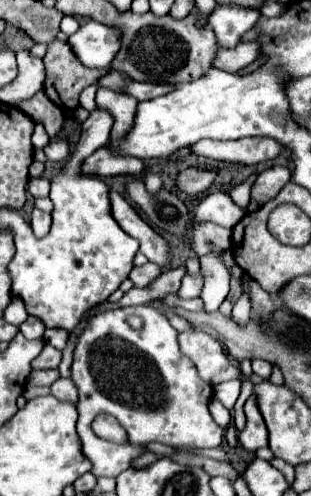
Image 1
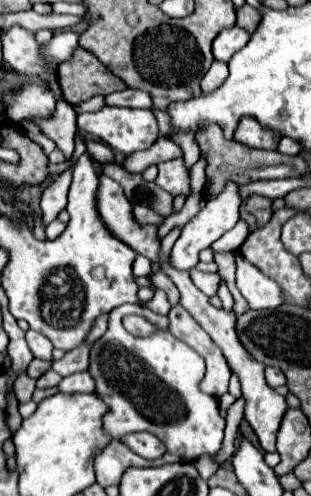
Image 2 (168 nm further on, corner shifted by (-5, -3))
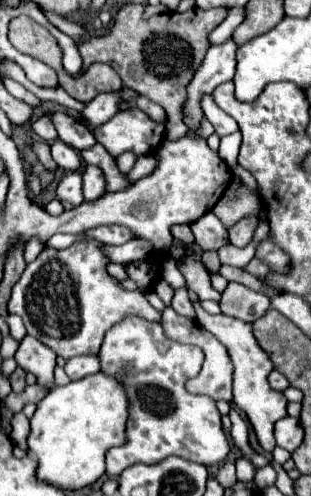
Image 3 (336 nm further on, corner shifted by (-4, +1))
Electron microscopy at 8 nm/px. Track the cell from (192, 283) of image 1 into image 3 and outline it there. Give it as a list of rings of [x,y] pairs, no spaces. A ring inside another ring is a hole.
[[[182,258],[178,262],[178,268],[180,272],[184,274],[186,278],[186,286],[188,290],[196,292],[200,300],[220,300],[220,294],[212,288],[210,284],[210,274],[208,270],[202,266],[202,262],[196,262],[192,258]]]

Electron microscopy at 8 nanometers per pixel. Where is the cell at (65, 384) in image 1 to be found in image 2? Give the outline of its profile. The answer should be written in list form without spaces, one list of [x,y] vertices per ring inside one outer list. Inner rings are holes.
[[[89,370],[75,372],[75,374],[61,380],[59,390],[61,392],[95,392],[95,380],[89,374]]]

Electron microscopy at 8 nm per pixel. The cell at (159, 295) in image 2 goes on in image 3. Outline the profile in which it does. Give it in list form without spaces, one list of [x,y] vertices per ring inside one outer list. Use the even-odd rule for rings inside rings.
[[[164,279],[157,280],[154,284],[153,290],[156,292],[156,294],[158,294],[166,306],[171,305],[174,290]]]

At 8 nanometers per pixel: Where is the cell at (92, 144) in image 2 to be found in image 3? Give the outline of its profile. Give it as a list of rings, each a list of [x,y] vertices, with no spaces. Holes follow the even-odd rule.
[[[46,112],[46,116],[52,118],[52,124],[56,126],[58,138],[64,144],[68,144],[68,146],[72,146],[72,148],[76,148],[80,152],[88,150],[88,148],[92,148],[96,144],[94,134],[82,122],[78,122],[76,118],[72,118],[72,116],[64,114],[64,112]]]

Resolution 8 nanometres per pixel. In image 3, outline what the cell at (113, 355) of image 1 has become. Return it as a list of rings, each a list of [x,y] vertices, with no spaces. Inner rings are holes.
[[[126,316],[118,324],[114,324],[102,342],[102,348],[98,352],[100,358],[100,370],[112,378],[116,378],[120,384],[124,382],[124,392],[128,396],[128,420],[126,420],[126,442],[122,446],[110,448],[106,454],[106,476],[118,478],[120,472],[136,462],[142,464],[156,464],[168,456],[180,456],[184,460],[200,462],[200,464],[218,464],[226,458],[230,446],[226,440],[226,434],[220,424],[220,412],[216,408],[216,402],[208,396],[196,396],[186,392],[184,384],[188,378],[194,378],[200,372],[200,366],[204,362],[204,352],[198,346],[180,344],[172,338],[168,338],[160,326],[160,322],[148,322],[140,316]]]

